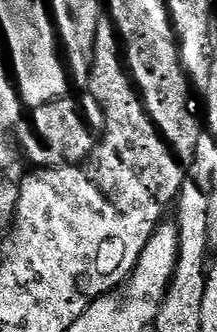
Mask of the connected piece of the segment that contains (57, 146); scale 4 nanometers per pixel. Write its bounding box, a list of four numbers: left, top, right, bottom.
[22,94,108,169]

